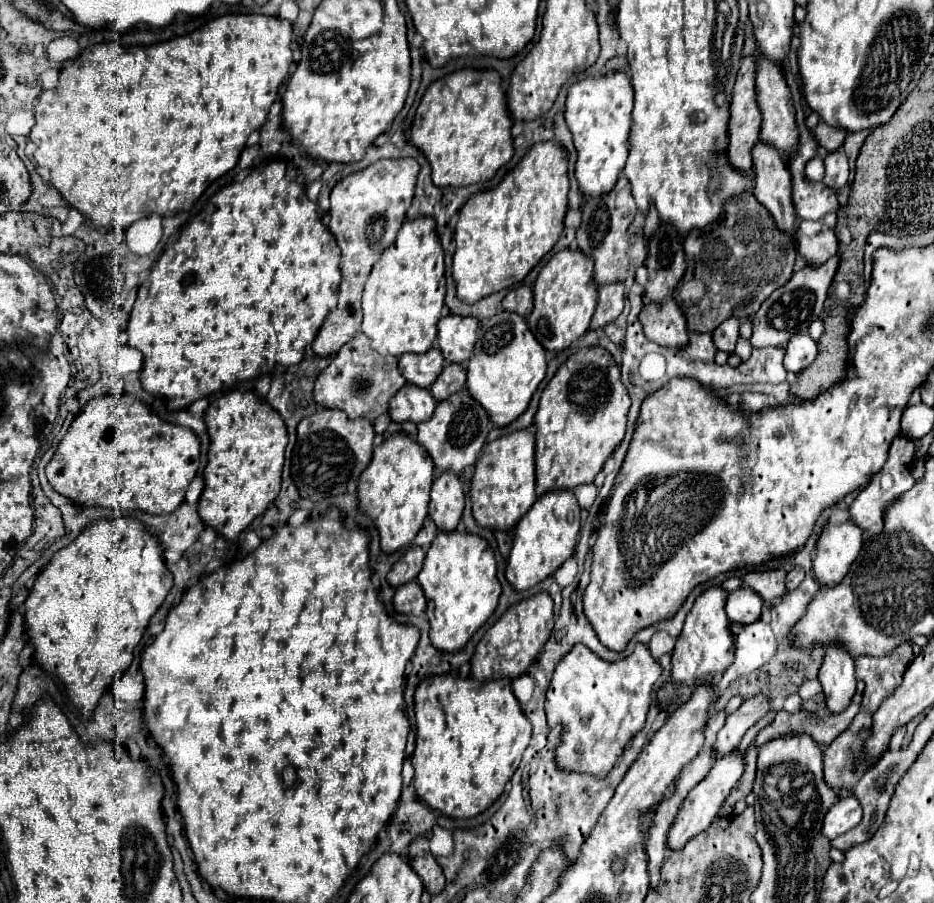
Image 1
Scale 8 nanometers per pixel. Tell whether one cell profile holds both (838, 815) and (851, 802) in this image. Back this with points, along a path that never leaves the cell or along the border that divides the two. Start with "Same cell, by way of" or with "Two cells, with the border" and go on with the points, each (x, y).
Same cell, by way of (844, 808)

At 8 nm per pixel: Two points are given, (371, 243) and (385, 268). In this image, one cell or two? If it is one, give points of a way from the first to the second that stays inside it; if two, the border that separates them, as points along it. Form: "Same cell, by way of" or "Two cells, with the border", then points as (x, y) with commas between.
Two cells, with the border (363, 318), (361, 298), (364, 285), (372, 272), (374, 263), (378, 262), (382, 253), (394, 242), (398, 231), (402, 228), (404, 221), (407, 220)

